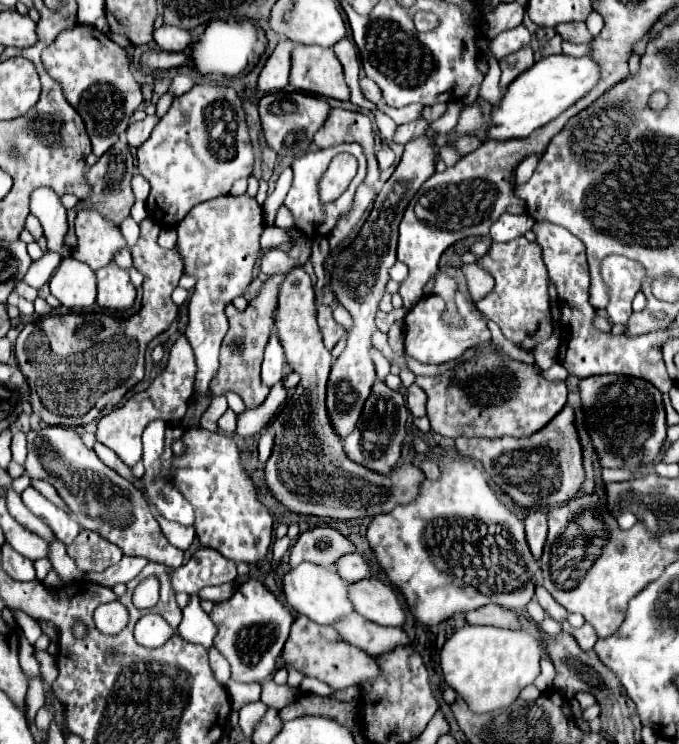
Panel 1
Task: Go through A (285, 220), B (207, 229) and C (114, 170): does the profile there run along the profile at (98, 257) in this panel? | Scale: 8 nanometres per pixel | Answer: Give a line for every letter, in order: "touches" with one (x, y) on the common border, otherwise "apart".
A: apart
B: apart
C: touches (100, 214)

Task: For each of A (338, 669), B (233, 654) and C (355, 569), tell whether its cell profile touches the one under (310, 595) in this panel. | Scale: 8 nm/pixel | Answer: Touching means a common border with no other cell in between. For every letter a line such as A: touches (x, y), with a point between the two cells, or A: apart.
A: touches (313, 619)
B: touches (289, 606)
C: touches (339, 575)

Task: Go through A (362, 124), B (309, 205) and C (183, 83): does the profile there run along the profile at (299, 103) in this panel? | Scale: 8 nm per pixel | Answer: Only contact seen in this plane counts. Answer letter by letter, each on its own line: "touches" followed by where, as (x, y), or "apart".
A: touches (319, 128)
B: touches (302, 153)
C: apart

